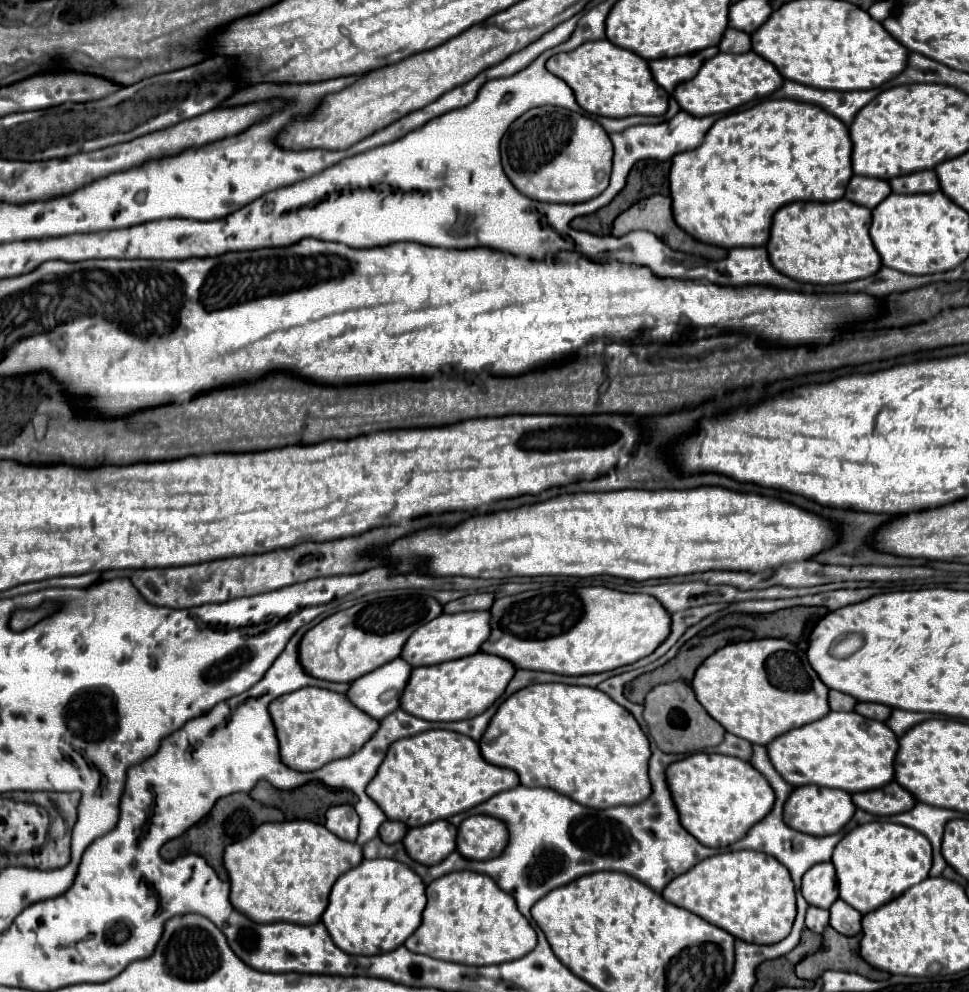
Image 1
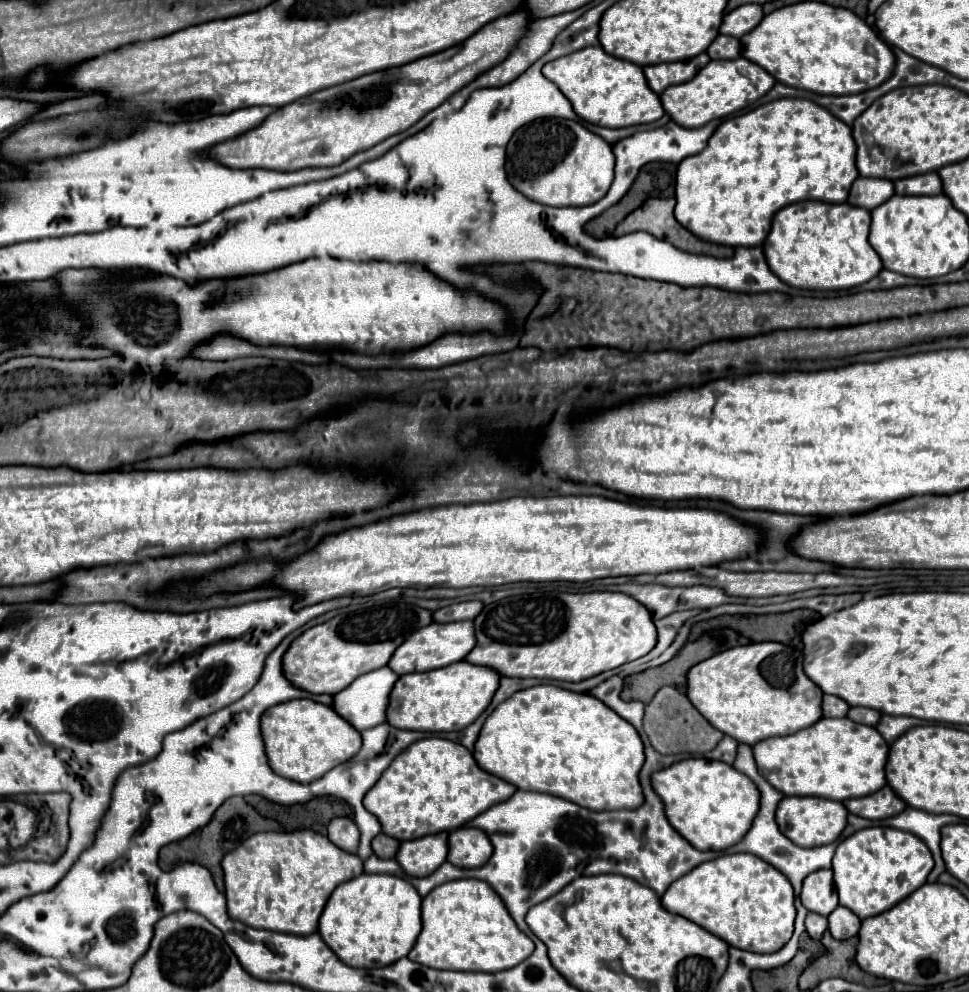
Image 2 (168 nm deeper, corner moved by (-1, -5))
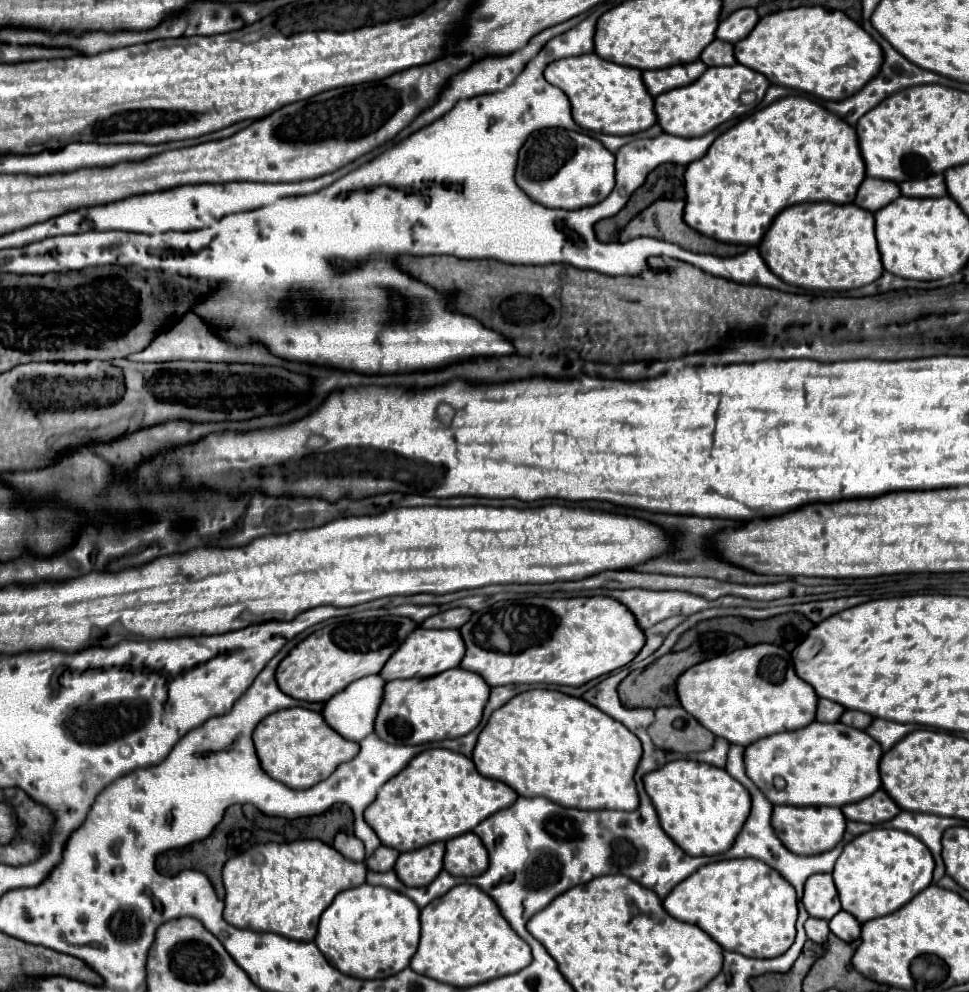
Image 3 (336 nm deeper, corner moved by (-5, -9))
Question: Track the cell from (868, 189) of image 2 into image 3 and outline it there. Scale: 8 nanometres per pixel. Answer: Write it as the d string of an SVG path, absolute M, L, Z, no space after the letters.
M866 178L856 194L854 204L876 212L880 208L884 208L886 204L890 204L890 200L896 200L900 196L900 188L896 182L890 180L880 180L880 178Z

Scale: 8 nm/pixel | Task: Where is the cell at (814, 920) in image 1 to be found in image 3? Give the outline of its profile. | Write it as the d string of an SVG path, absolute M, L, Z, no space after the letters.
M808 918L806 924L806 934L810 940L818 942L818 944L824 944L828 934L830 934L830 928L828 928L828 920L820 920L820 918Z

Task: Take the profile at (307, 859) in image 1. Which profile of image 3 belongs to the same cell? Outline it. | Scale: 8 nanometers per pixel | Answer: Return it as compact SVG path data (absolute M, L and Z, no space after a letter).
M296 840L288 844L256 844L250 850L246 850L240 856L230 858L224 864L224 920L238 928L248 928L256 932L274 932L292 940L312 942L318 930L320 914L330 906L336 894L348 888L356 888L364 884L366 880L366 866L362 862L346 860L342 854L338 854L334 848L326 846L320 840Z

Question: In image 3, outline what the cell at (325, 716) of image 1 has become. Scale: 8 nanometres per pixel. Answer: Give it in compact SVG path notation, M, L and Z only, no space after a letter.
M286 708L266 716L252 734L262 770L294 790L306 790L326 780L338 764L352 760L360 746L336 734L318 712L306 708Z

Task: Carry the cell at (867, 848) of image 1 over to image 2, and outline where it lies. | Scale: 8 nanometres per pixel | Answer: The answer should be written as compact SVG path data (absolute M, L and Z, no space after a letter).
M882 826L858 830L850 838L842 840L832 860L840 904L850 908L856 916L860 916L860 920L876 916L910 896L926 882L932 868L934 860L930 850L922 840L918 840L918 836Z

